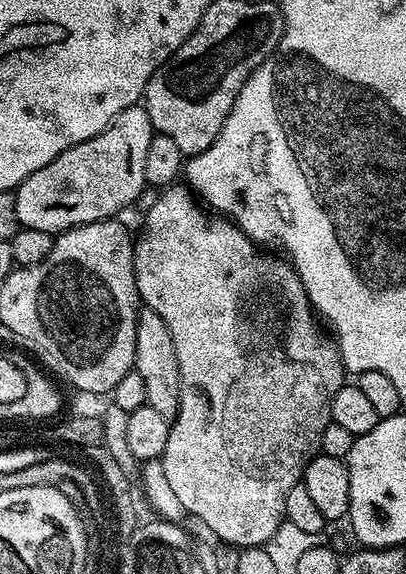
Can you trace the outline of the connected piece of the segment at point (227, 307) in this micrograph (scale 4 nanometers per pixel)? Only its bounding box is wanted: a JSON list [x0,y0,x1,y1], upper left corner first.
[134,182,345,550]

